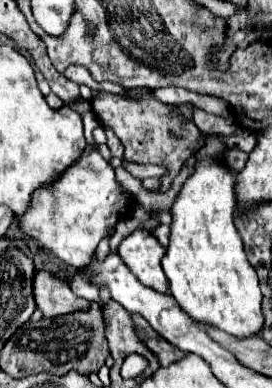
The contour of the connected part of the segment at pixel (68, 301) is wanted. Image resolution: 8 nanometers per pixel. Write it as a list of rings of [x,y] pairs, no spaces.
[[[46,271],[34,275],[34,301],[44,317],[64,315],[64,311],[78,311],[78,307],[86,307],[86,301],[76,297],[62,277]]]

